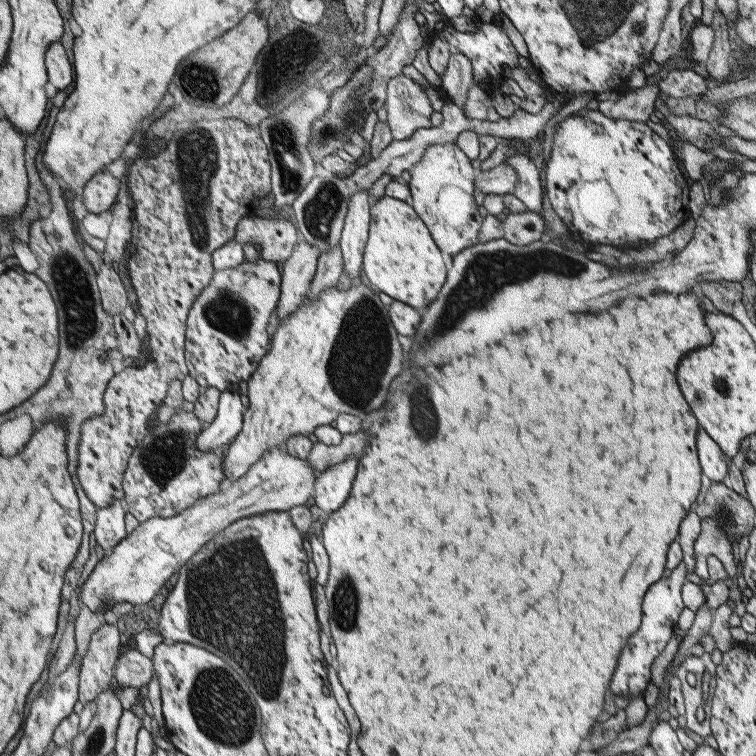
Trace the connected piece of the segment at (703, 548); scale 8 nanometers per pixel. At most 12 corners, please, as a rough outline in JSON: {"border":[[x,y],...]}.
{"border":[[715,518],[701,519],[694,572],[709,578],[716,556],[731,578],[740,574],[726,531]]}

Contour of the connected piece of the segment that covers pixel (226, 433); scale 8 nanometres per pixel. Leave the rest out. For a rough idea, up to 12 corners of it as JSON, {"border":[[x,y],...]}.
{"border":[[221,392],[218,415],[197,438],[202,452],[225,449],[243,427],[239,392]]}

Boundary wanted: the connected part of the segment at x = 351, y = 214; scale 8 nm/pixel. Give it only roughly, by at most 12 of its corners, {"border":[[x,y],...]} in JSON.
{"border":[[368,190],[351,196],[339,242],[343,270],[365,280]]}

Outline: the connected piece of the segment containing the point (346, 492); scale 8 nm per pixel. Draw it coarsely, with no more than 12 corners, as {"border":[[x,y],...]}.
{"border":[[360,458],[317,475],[313,502],[330,514],[350,496]]}

